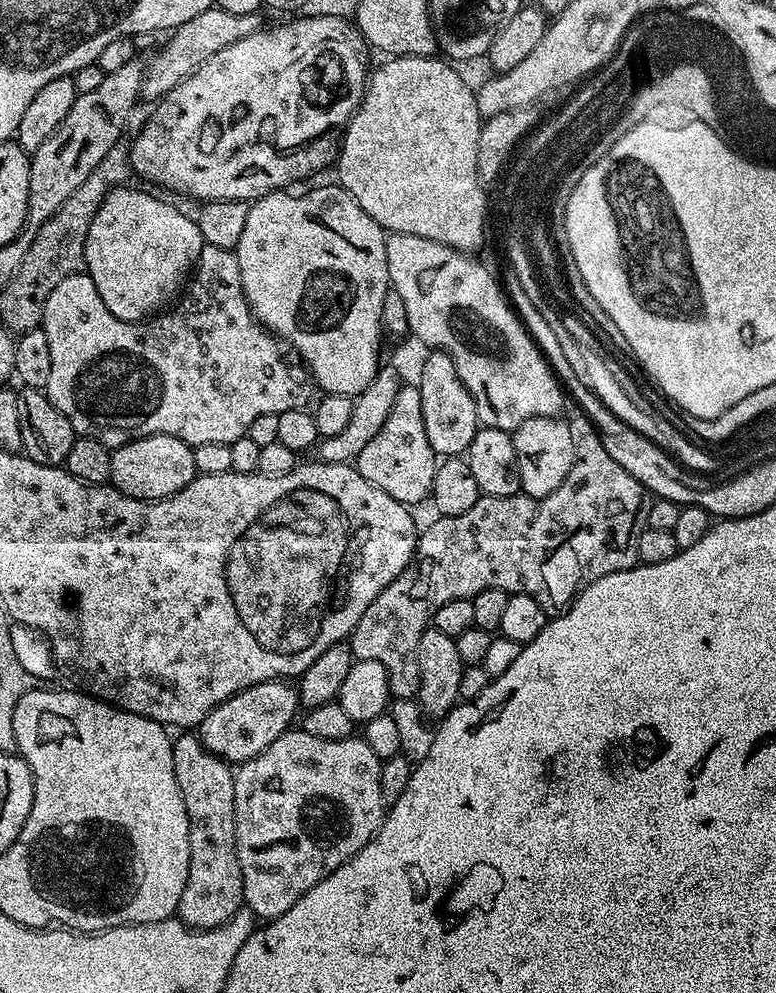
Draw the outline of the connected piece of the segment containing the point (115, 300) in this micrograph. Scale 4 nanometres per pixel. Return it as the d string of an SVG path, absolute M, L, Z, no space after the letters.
M128 187L113 188L96 207L84 243L84 267L98 294L102 294L106 310L110 310L114 318L143 322L155 317L161 309L177 299L178 293L185 287L190 273L195 269L196 260L202 254L205 243L191 215L179 212L174 205L167 204L140 188Z

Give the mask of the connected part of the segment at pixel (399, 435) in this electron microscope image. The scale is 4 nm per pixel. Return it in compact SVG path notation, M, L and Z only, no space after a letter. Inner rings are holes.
M402 386L398 398L394 398L394 406L390 406L390 418L382 422L382 430L356 455L354 466L366 482L378 486L378 490L386 490L399 504L420 506L432 495L437 463L436 451L426 439L419 387Z

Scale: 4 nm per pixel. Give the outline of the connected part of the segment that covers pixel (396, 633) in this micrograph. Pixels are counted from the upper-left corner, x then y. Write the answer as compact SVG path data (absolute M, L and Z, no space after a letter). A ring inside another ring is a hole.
M587 426L587 428L577 427L574 435L576 437L574 466L570 466L570 474L566 474L566 478L562 478L562 486L558 486L558 490L554 490L542 498L534 498L523 494L515 496L486 496L482 494L478 498L478 502L474 502L474 506L470 506L470 510L466 510L466 514L439 515L433 525L419 533L416 542L416 555L412 563L406 566L406 570L402 570L402 574L398 574L398 578L394 578L394 582L390 582L390 586L386 586L386 590L382 590L382 594L378 594L378 598L374 598L374 602L370 602L370 606L366 606L366 614L362 614L362 618L358 618L358 626L354 626L350 637L352 655L356 660L378 662L378 666L382 666L382 670L386 670L388 690L395 699L397 696L400 700L415 701L419 697L420 671L418 670L418 658L416 657L418 654L418 638L422 638L424 631L430 627L434 614L438 614L438 609L441 606L446 606L446 602L471 600L472 597L482 594L482 590L502 590L509 594L526 594L530 598L534 598L534 602L538 602L538 606L542 606L542 610L551 618L567 612L572 607L576 597L585 588L588 588L594 582L598 582L598 578L606 578L615 572L636 567L638 563L638 538L644 533L644 529L648 527L648 507L652 505L653 497L644 488L643 484L638 482L637 478L628 474L618 462L606 454L606 449L596 428L592 426Z

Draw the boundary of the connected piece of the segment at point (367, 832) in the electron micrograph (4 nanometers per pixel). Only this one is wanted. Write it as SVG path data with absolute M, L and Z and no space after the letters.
M303 730L283 732L262 754L239 765L234 772L236 853L242 870L244 904L261 921L277 920L302 894L358 854L382 826L386 805L380 785L382 761L356 734L345 740L314 738Z

